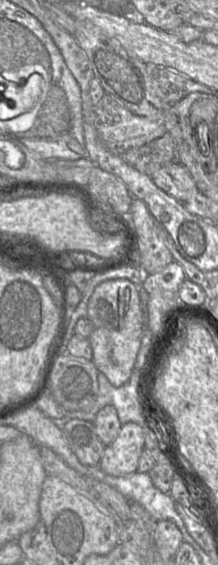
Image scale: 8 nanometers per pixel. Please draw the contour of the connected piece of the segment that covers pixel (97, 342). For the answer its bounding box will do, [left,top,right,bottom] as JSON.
[87,279,144,387]

